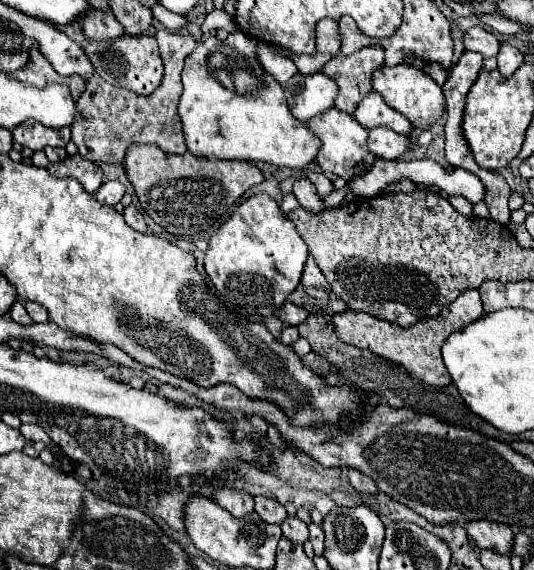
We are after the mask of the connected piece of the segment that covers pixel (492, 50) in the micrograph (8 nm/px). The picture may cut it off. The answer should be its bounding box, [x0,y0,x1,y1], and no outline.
[463,27,499,57]

